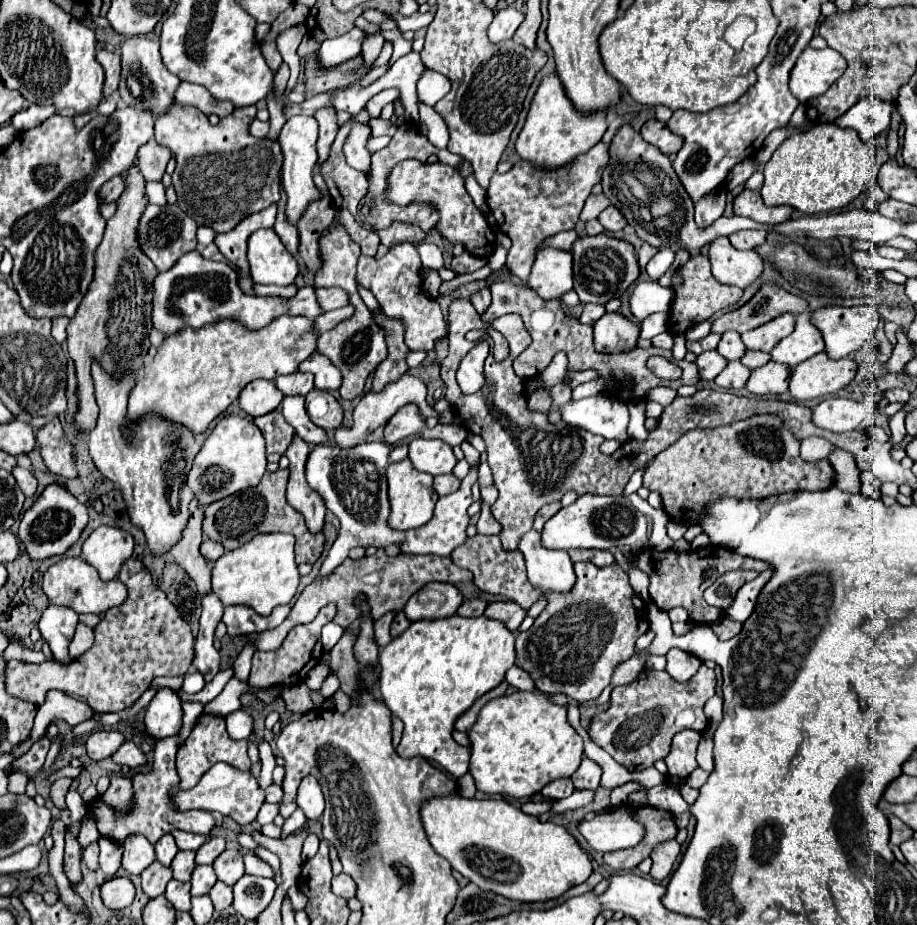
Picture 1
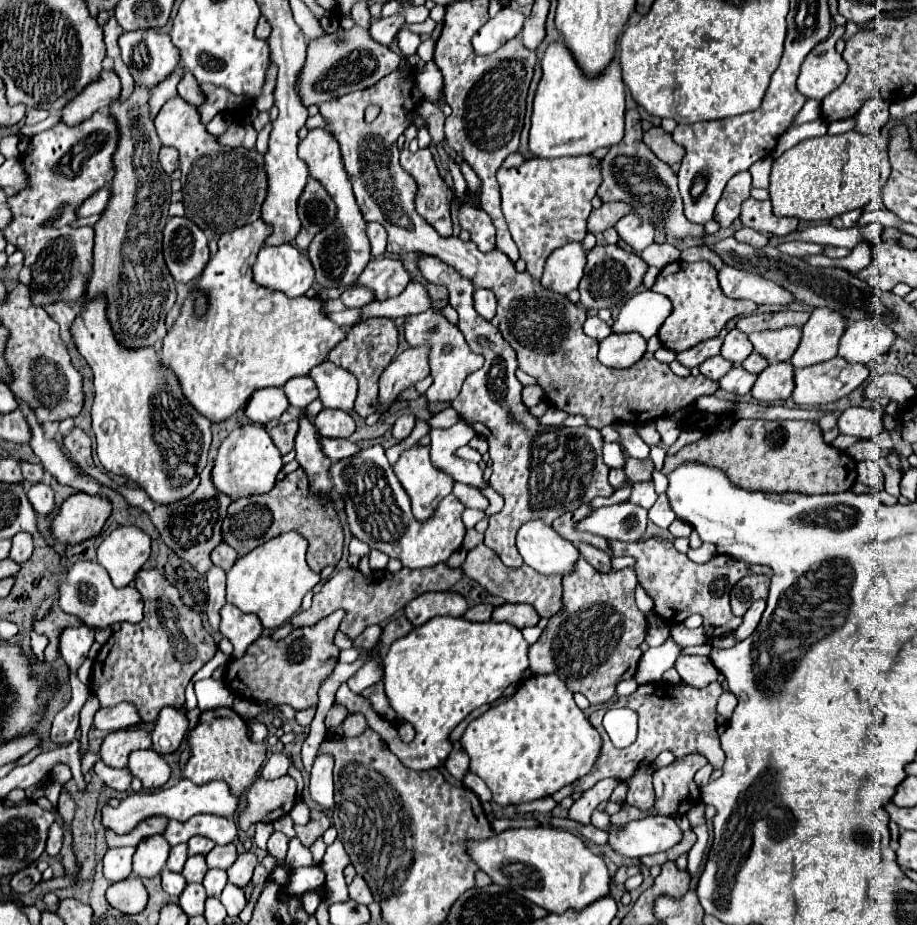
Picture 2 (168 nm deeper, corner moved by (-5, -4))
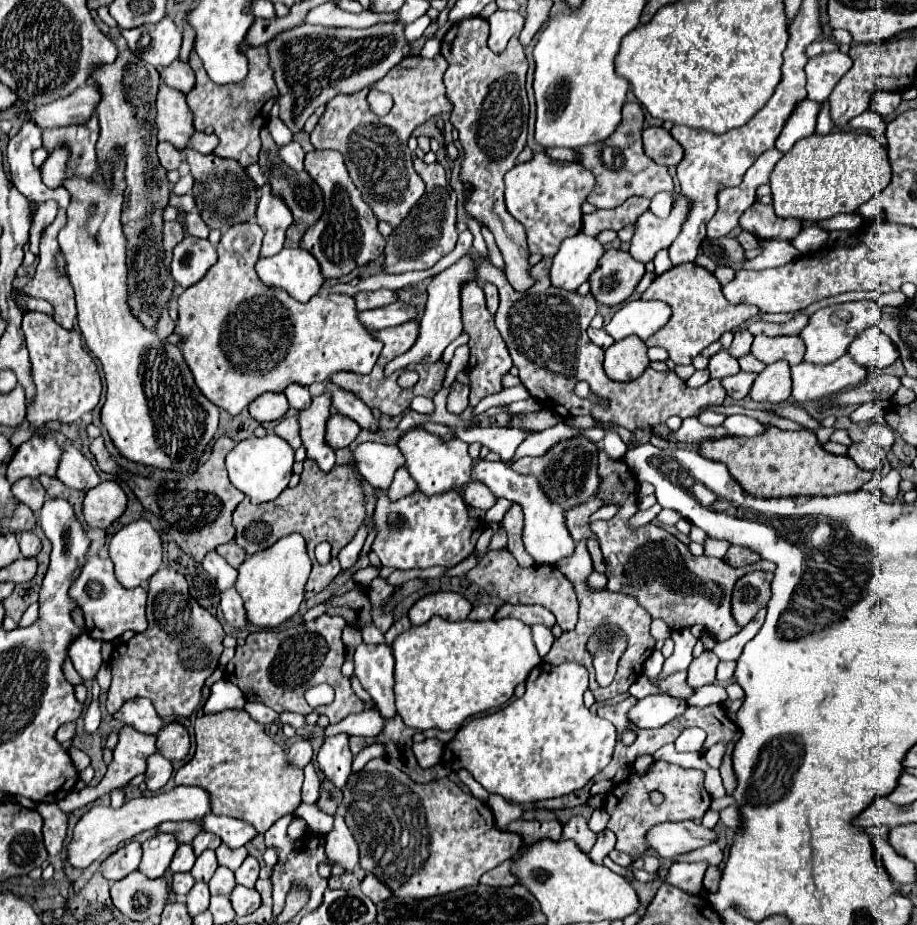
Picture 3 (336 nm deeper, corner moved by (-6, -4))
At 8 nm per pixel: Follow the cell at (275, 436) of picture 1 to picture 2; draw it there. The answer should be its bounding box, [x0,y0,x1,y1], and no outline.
[270,421,298,455]

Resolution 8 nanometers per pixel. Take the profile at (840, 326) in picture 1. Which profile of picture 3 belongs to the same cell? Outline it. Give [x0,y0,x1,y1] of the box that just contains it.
[847,327,899,369]

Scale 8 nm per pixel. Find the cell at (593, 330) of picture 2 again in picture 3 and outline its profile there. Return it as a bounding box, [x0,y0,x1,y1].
[587,327,613,349]

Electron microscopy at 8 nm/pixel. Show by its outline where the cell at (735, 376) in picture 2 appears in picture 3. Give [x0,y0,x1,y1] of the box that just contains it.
[721,371,757,399]

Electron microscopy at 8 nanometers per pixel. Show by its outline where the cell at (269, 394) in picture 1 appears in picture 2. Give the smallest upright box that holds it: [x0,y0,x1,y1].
[246,387,288,425]

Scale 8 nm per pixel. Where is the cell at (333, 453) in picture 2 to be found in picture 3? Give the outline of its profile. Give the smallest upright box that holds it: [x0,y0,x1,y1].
[351,441,403,489]

